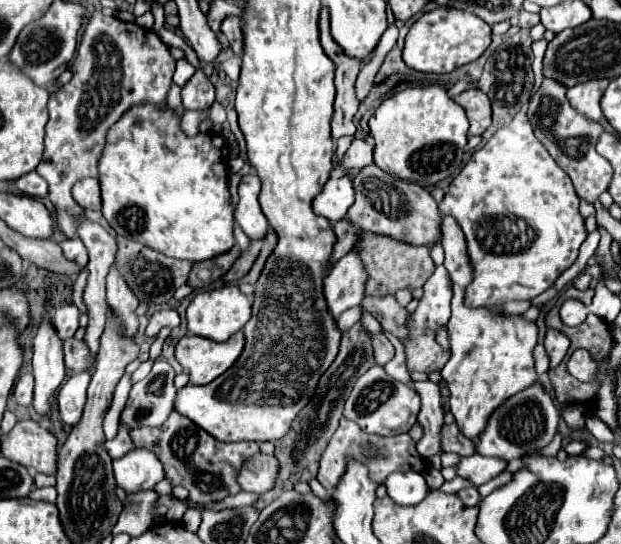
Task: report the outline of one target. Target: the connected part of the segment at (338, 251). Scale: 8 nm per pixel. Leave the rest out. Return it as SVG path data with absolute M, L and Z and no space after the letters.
M342 219L336 221L336 223L330 223L334 235L336 235L336 243L334 243L334 249L332 249L332 255L330 255L330 261L332 265L344 257L356 243L356 231L360 231L358 227L354 227L352 223L344 223Z

